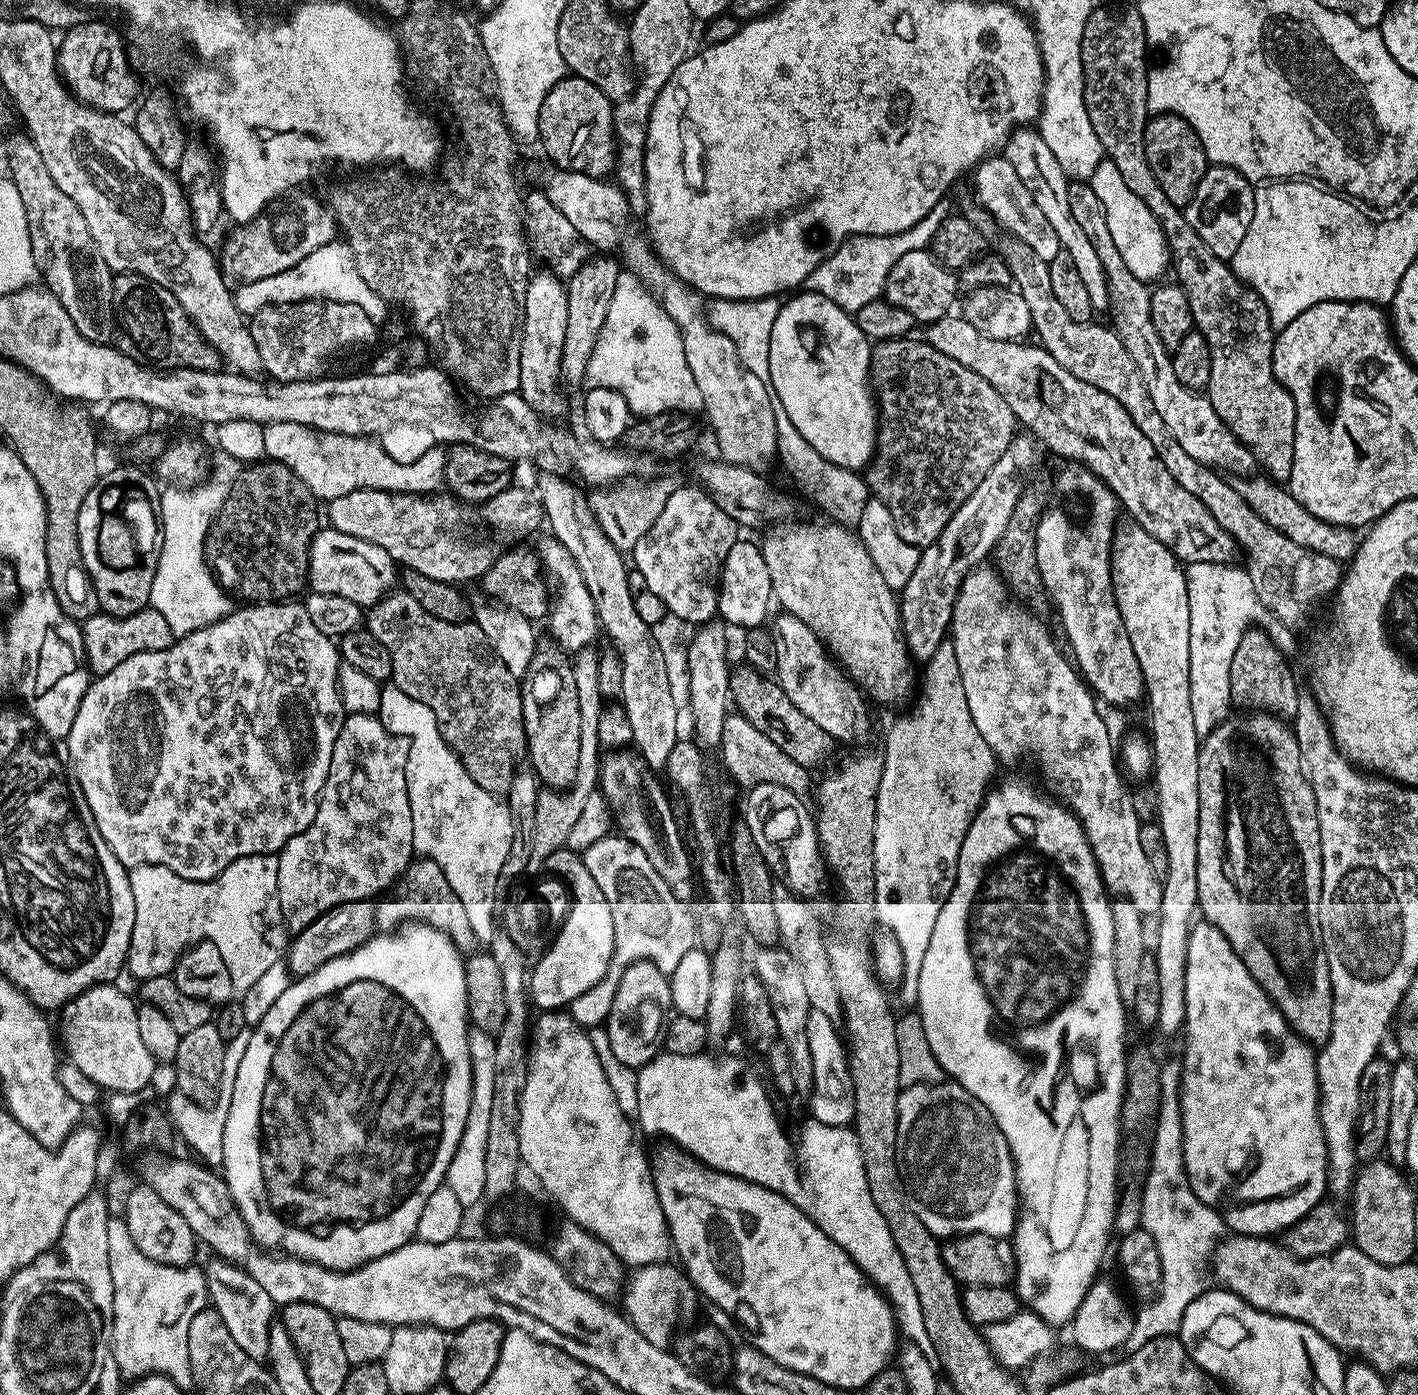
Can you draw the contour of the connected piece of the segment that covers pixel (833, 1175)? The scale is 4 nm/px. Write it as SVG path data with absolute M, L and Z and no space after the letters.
M661 1050L648 1065L637 1071L638 1118L635 1123L638 1127L648 1136L665 1136L668 1139L665 1141L689 1152L695 1160L701 1160L715 1172L725 1172L746 1182L754 1182L794 1202L794 1206L801 1208L830 1239L838 1242L838 1246L850 1254L859 1268L866 1270L868 1279L887 1296L889 1304L902 1317L903 1327L904 1324L908 1328L922 1325L918 1290L914 1290L914 1282L910 1282L910 1270L906 1270L906 1262L902 1262L902 1254L898 1246L894 1246L894 1238L890 1238L890 1226L886 1226L886 1218L882 1218L882 1214L878 1214L878 1206L874 1206L855 1131L848 1126L826 1126L809 1119L808 1125L800 1132L800 1156L808 1167L808 1180L803 1180L800 1168L796 1165L796 1156L792 1153L792 1144L784 1133L784 1124L763 1082L756 1077L755 1070L736 1056L706 1055L703 1051L674 1054Z

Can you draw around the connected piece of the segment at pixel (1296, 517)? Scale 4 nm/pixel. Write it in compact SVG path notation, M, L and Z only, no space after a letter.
M1271 478L1252 479L1237 479L1234 486L1240 497L1248 503L1250 510L1254 510L1258 518L1262 518L1262 522L1274 526L1274 530L1278 530L1280 534L1286 534L1290 542L1298 542L1298 546L1306 546L1306 550L1314 554L1326 554L1326 558L1341 562L1351 561L1355 556L1358 549L1358 536L1353 529L1322 522L1322 518L1314 518L1314 514L1310 514L1306 506L1302 506L1302 502L1298 502L1298 498L1294 498L1287 487L1281 486Z

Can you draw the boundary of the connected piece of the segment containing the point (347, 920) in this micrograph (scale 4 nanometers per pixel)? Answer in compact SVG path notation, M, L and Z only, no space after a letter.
M372 900L342 902L338 906L326 910L318 918L314 918L314 922L310 922L310 926L306 926L301 932L297 932L291 937L286 949L289 973L296 978L314 974L314 970L318 970L318 966L358 950L377 935L377 932L375 903Z

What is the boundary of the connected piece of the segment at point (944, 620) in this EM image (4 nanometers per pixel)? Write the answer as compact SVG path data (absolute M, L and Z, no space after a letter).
M1026 432L1017 433L1013 436L1010 445L1006 448L1005 453L1002 454L1000 458L998 458L997 462L994 462L994 466L987 471L986 477L982 478L979 482L978 487L972 494L970 494L969 498L966 498L966 502L962 504L954 512L954 516L950 518L950 522L946 524L943 528L942 534L939 535L939 538L936 540L935 544L929 544L928 547L923 549L920 553L918 564L916 564L916 569L914 569L908 583L906 586L900 591L900 626L901 631L904 633L904 641L908 647L909 655L919 663L925 664L928 662L930 658L934 656L936 650L938 650L938 646L942 643L945 643L949 628L951 627L952 616L953 616L953 603L957 598L957 594L960 592L961 582L964 581L965 577L970 573L974 568L979 567L985 560L983 560L987 555L988 557L995 551L996 544L1001 540L1002 534L1005 533L1006 525L1010 522L1010 517L1014 512L1014 507L1017 506L1020 501L1021 495L1024 491L1027 491L1028 484L1026 482L1029 480L1030 476L1035 472L1036 468L1040 464L1040 446L1039 443L1035 440L1035 437Z

